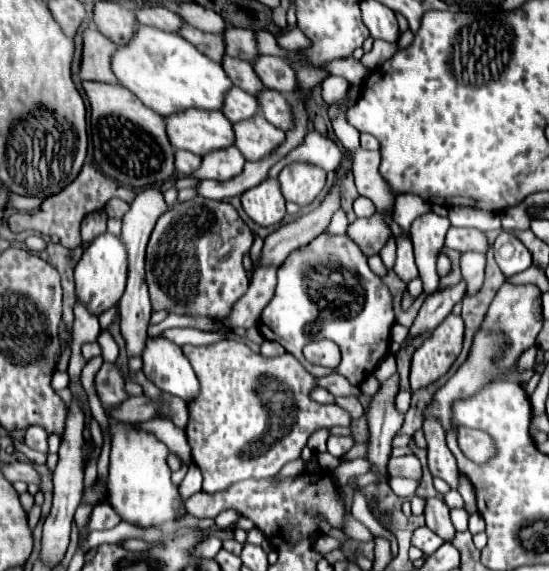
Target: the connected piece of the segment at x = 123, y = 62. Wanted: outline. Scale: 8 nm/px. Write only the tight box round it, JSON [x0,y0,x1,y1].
[111,25,233,115]

